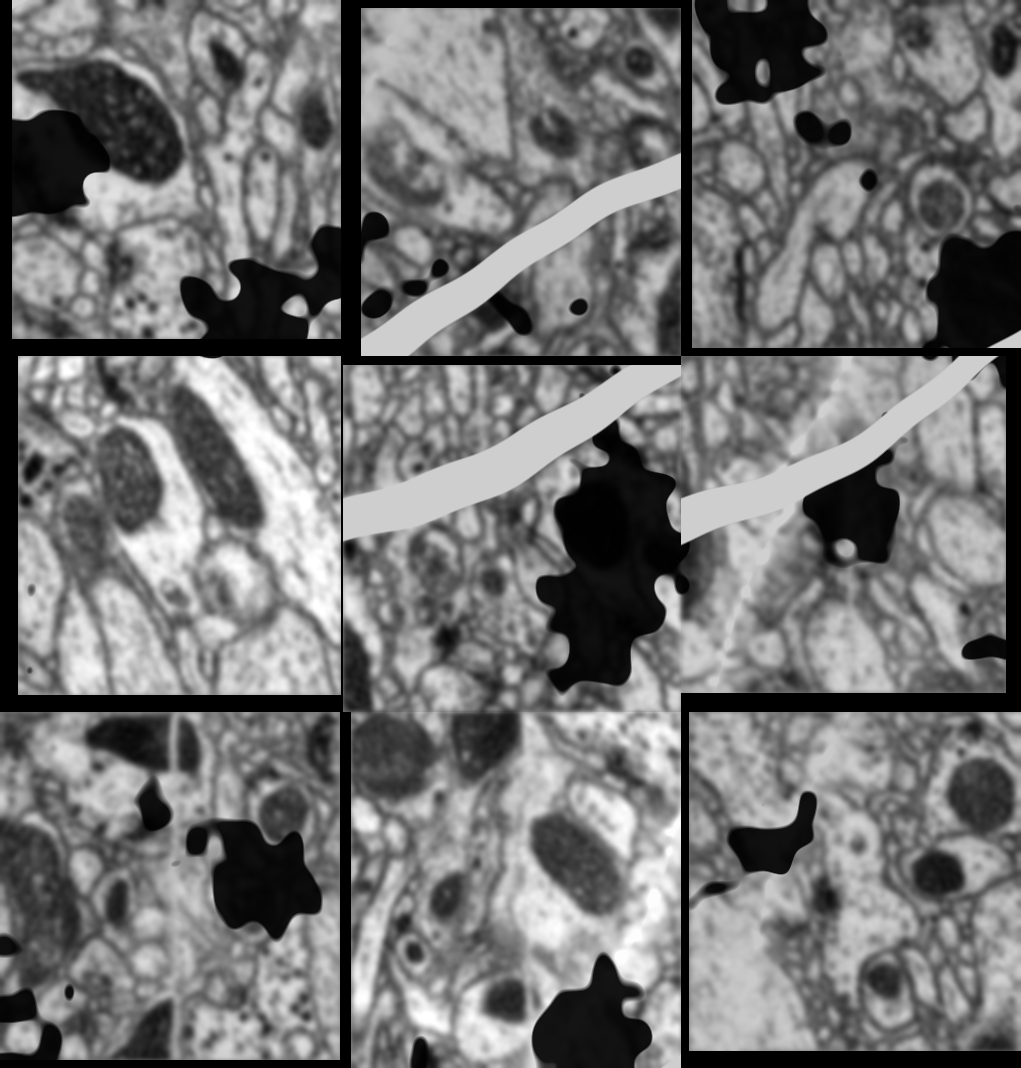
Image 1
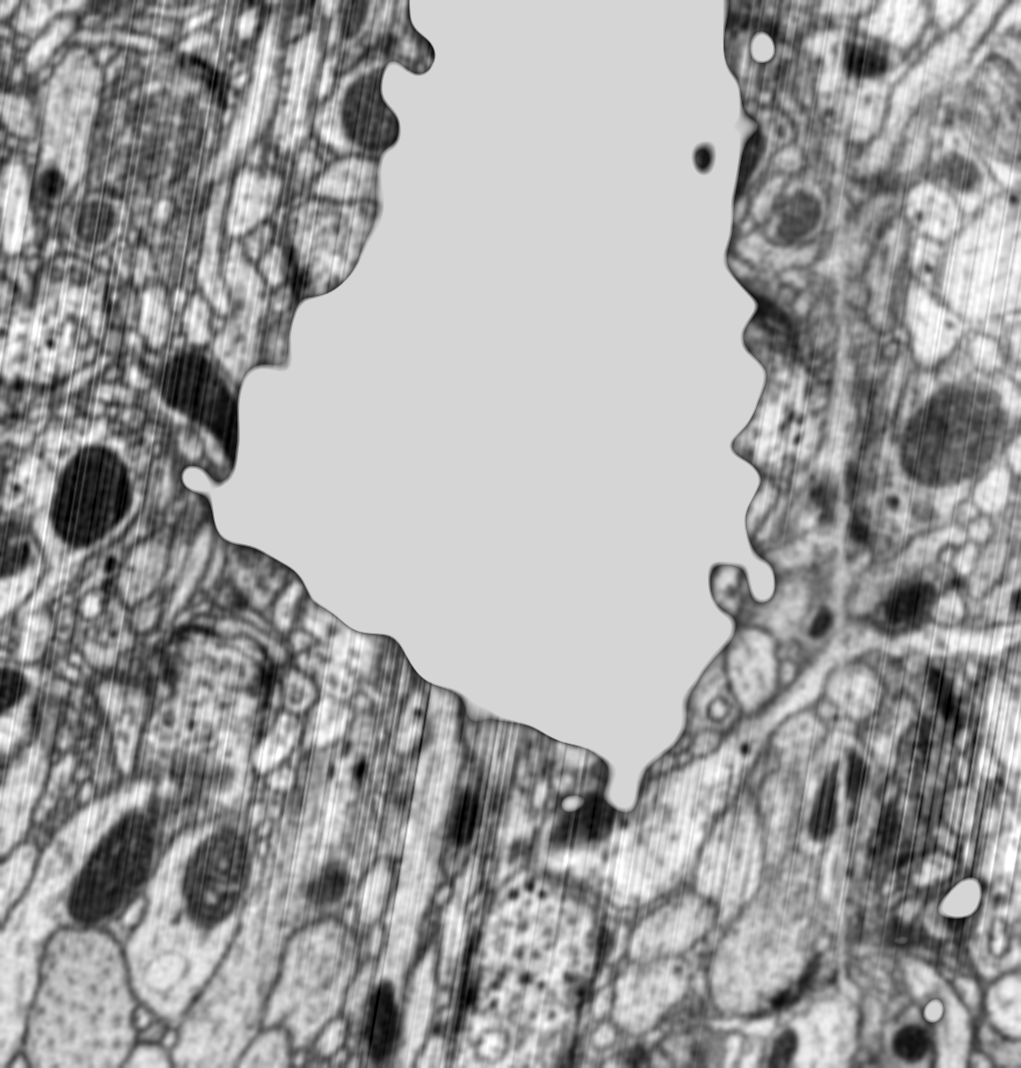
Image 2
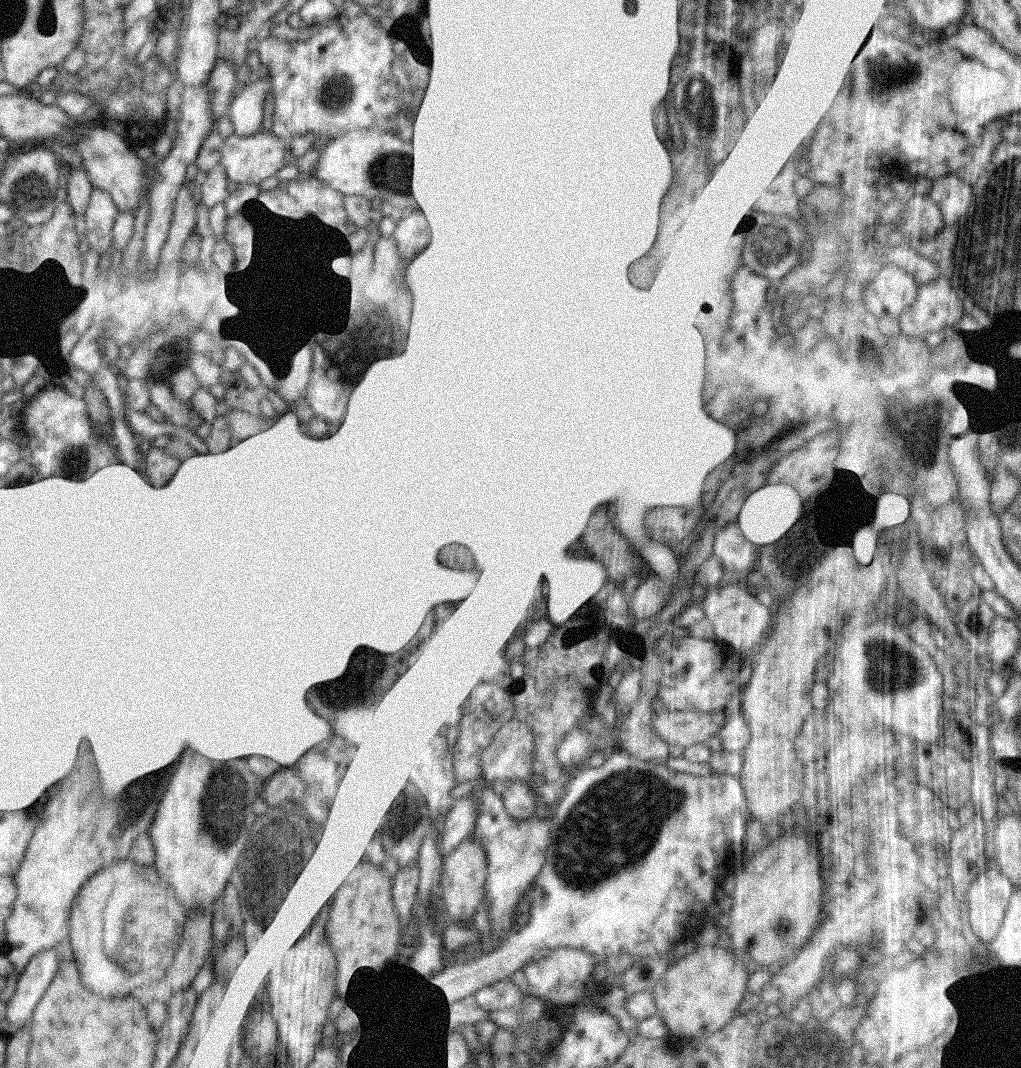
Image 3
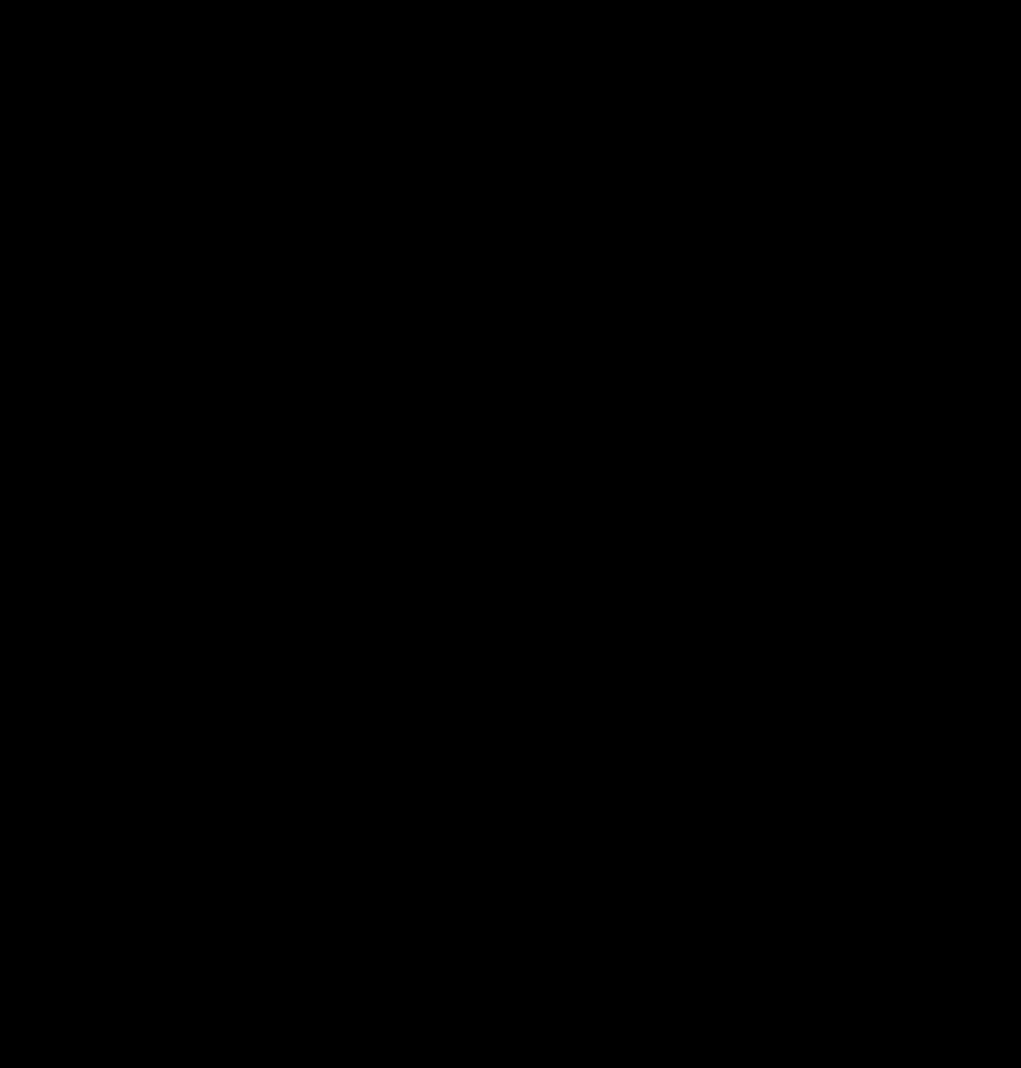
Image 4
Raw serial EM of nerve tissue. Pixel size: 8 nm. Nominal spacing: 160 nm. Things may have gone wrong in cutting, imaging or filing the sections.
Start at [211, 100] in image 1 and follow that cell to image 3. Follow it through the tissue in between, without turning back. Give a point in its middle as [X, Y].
[521, 805]

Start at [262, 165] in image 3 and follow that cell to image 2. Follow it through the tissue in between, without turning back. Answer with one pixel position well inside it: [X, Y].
[256, 194]

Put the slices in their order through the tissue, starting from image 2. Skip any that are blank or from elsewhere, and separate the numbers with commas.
2, 1, 3

